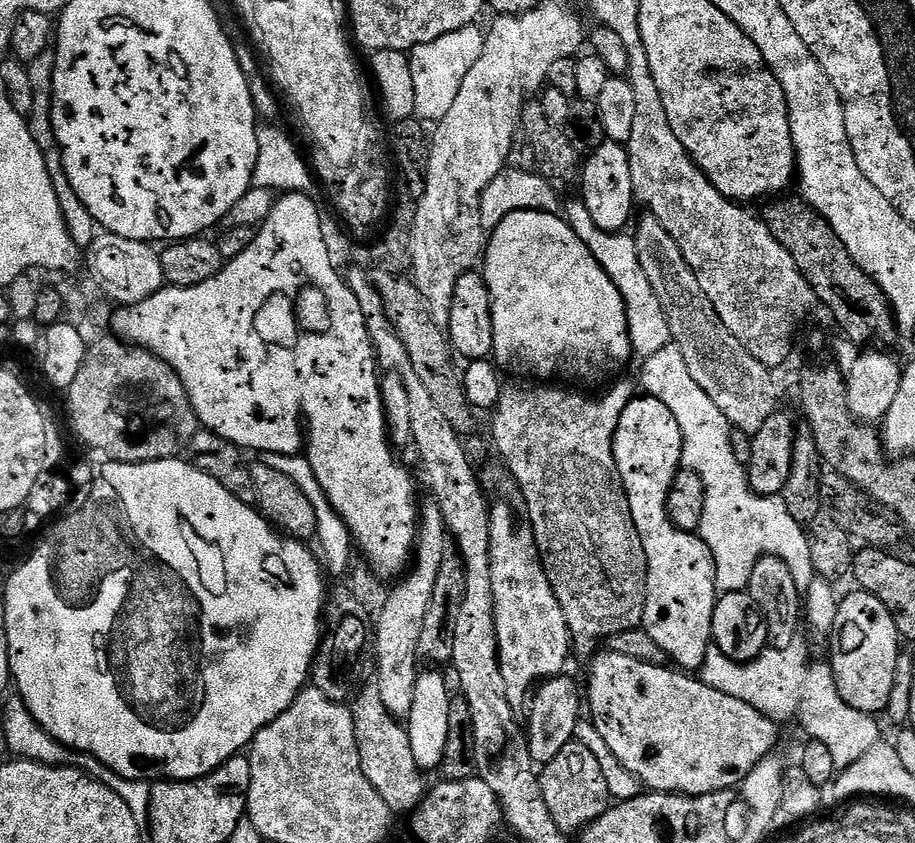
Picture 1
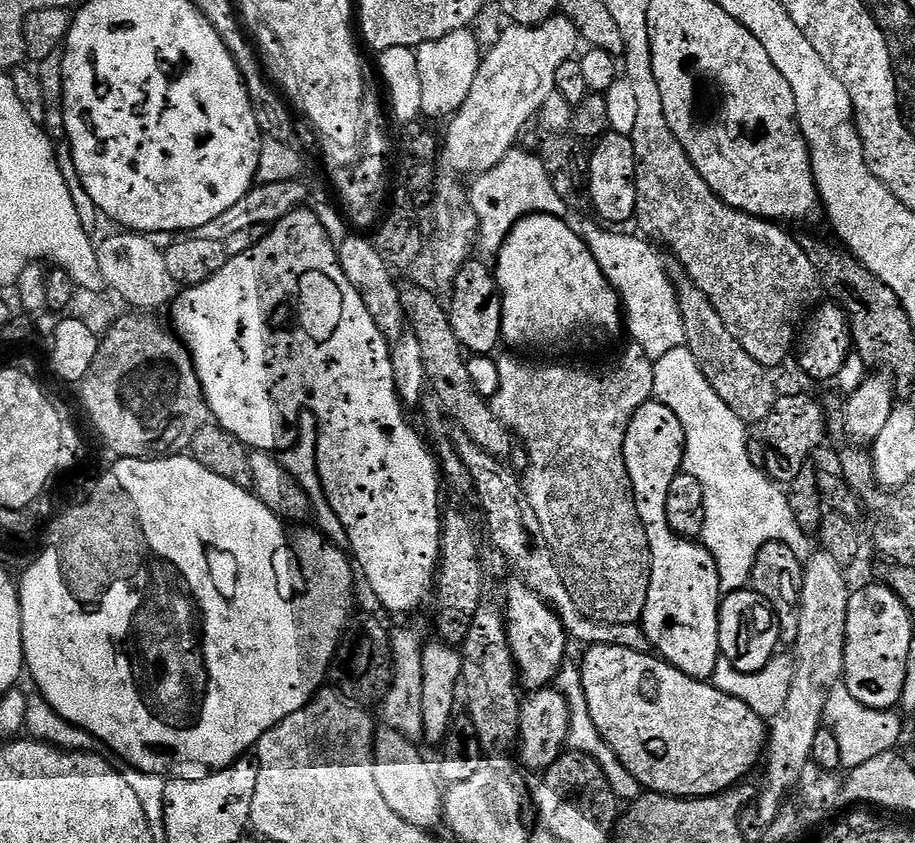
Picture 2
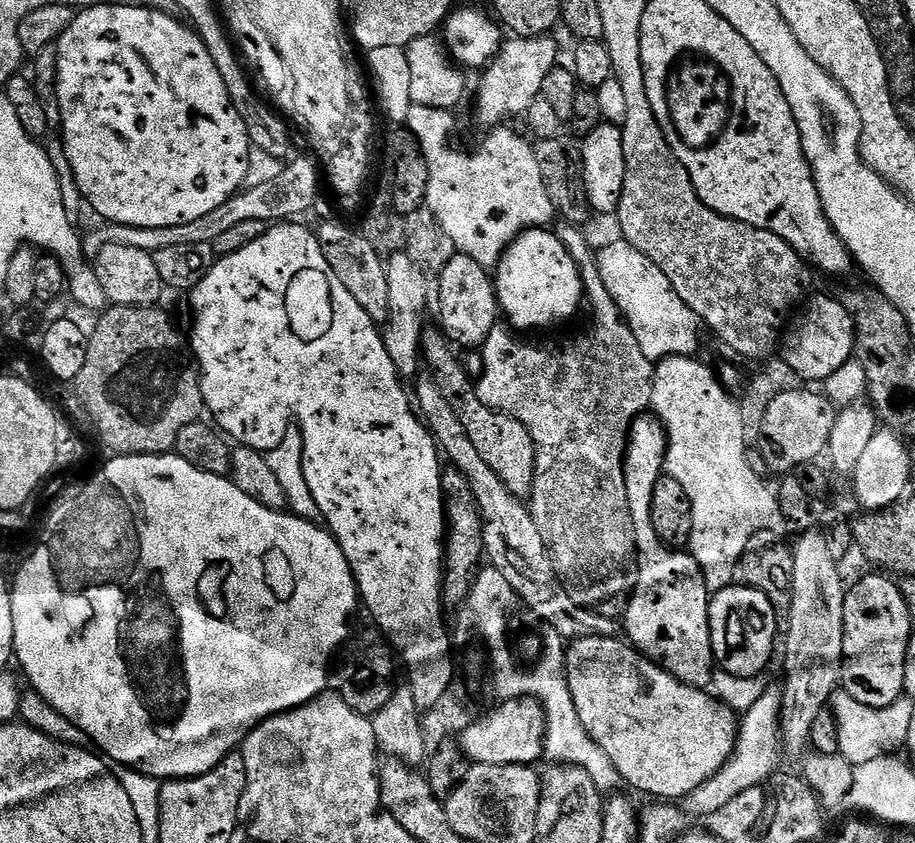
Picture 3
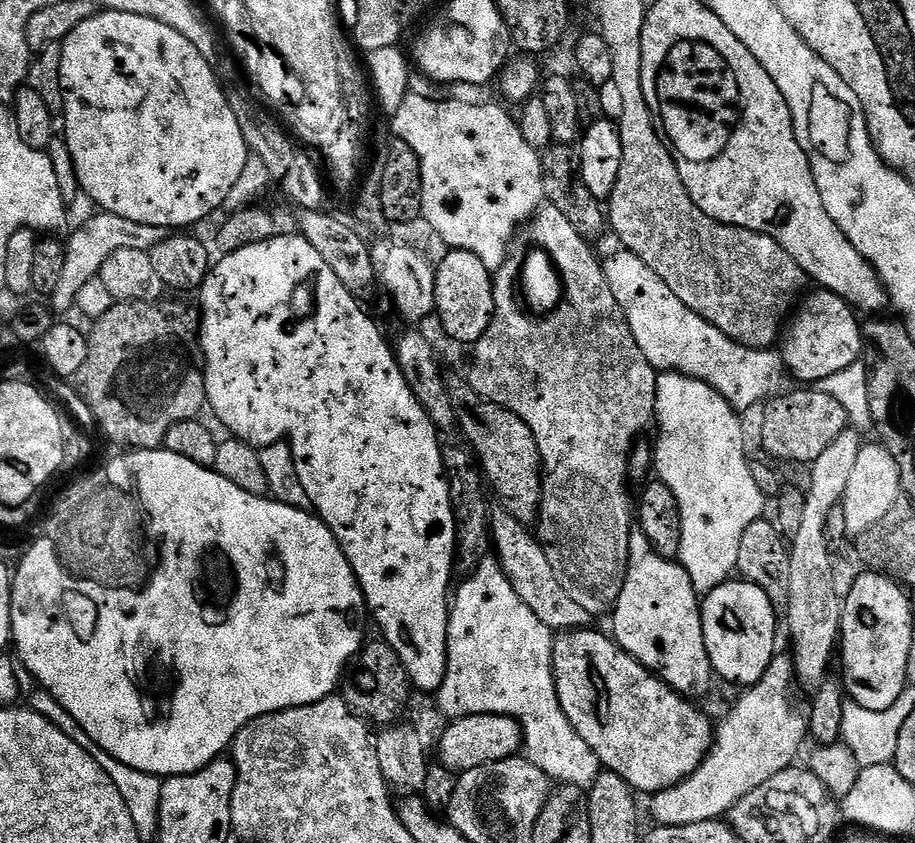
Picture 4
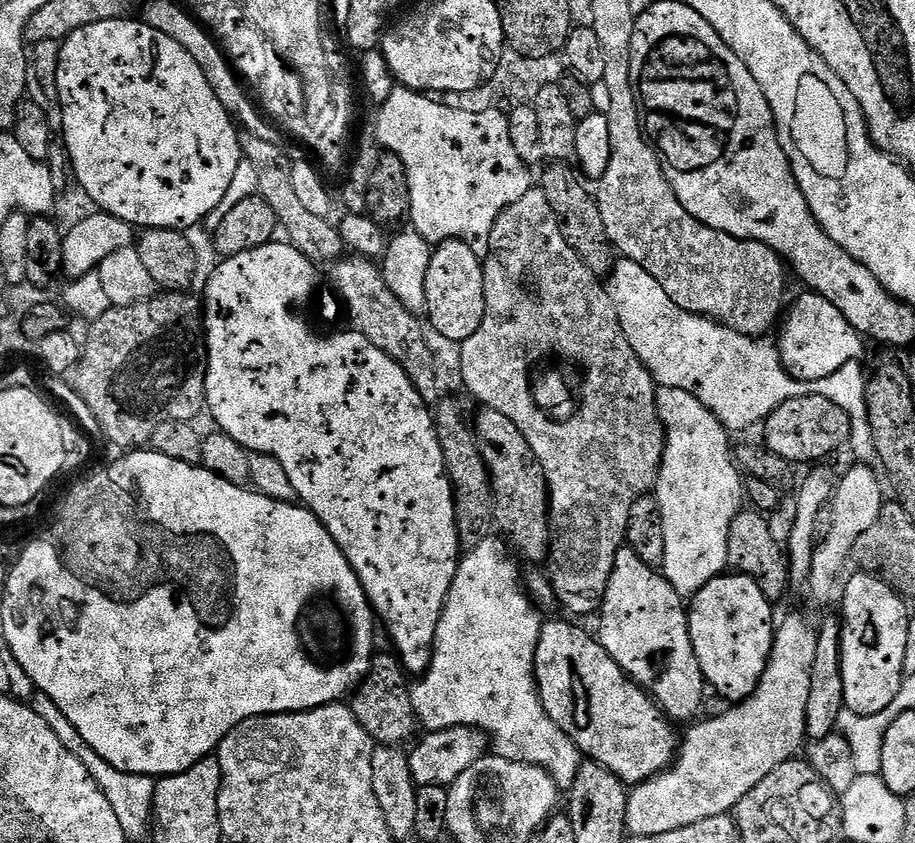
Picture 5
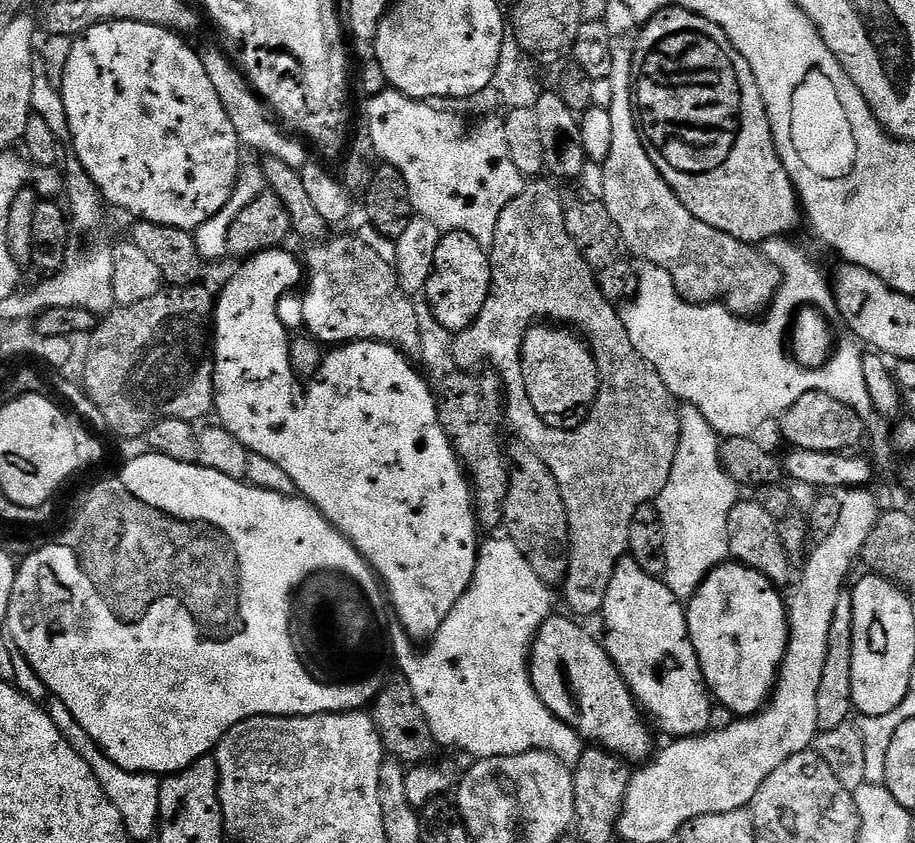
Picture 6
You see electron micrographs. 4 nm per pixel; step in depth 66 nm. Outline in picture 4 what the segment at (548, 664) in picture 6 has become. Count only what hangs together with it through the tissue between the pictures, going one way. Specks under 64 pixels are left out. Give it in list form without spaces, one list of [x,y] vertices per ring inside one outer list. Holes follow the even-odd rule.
[[[593,630],[579,631],[561,631],[552,642],[552,673],[556,679],[556,693],[558,694],[558,702],[562,706],[562,710],[566,714],[566,718],[570,718],[570,722],[574,726],[574,730],[582,738],[582,742],[586,742],[586,746],[590,746],[590,750],[594,750],[594,754],[599,758],[601,765],[607,771],[618,774],[625,782],[637,793],[655,794],[657,792],[665,792],[668,788],[673,788],[675,784],[680,784],[690,774],[694,774],[694,770],[698,770],[698,766],[704,761],[712,748],[714,739],[714,724],[711,724],[698,709],[695,708],[691,699],[685,698],[679,692],[675,692],[670,685],[664,683],[659,676],[655,675],[648,668],[644,668],[631,656],[628,652],[622,651],[619,644],[611,635],[603,636],[600,632],[592,632]]]

